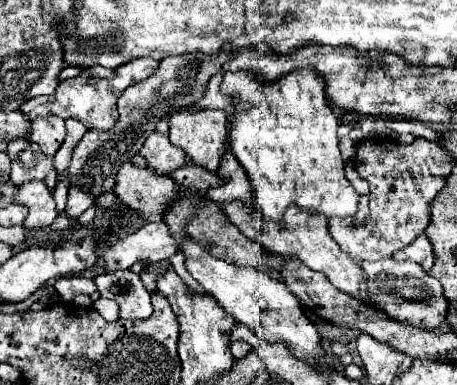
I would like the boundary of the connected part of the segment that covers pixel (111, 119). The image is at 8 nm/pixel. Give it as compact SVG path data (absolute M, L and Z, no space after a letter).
M136 59L132 63L124 63L120 69L116 69L118 75L114 75L112 79L88 79L88 71L84 71L82 75L74 77L74 79L62 80L62 83L58 85L58 91L54 91L52 95L44 95L44 97L36 97L36 99L30 99L26 101L20 111L28 113L30 117L38 117L38 115L48 115L48 113L54 113L62 119L66 117L74 117L78 121L82 121L88 129L100 129L108 131L112 129L118 120L117 100L120 97L120 91L128 89L130 85L134 83L140 83L144 81L148 75L152 75L152 71L156 71L160 63L154 61L154 59Z

